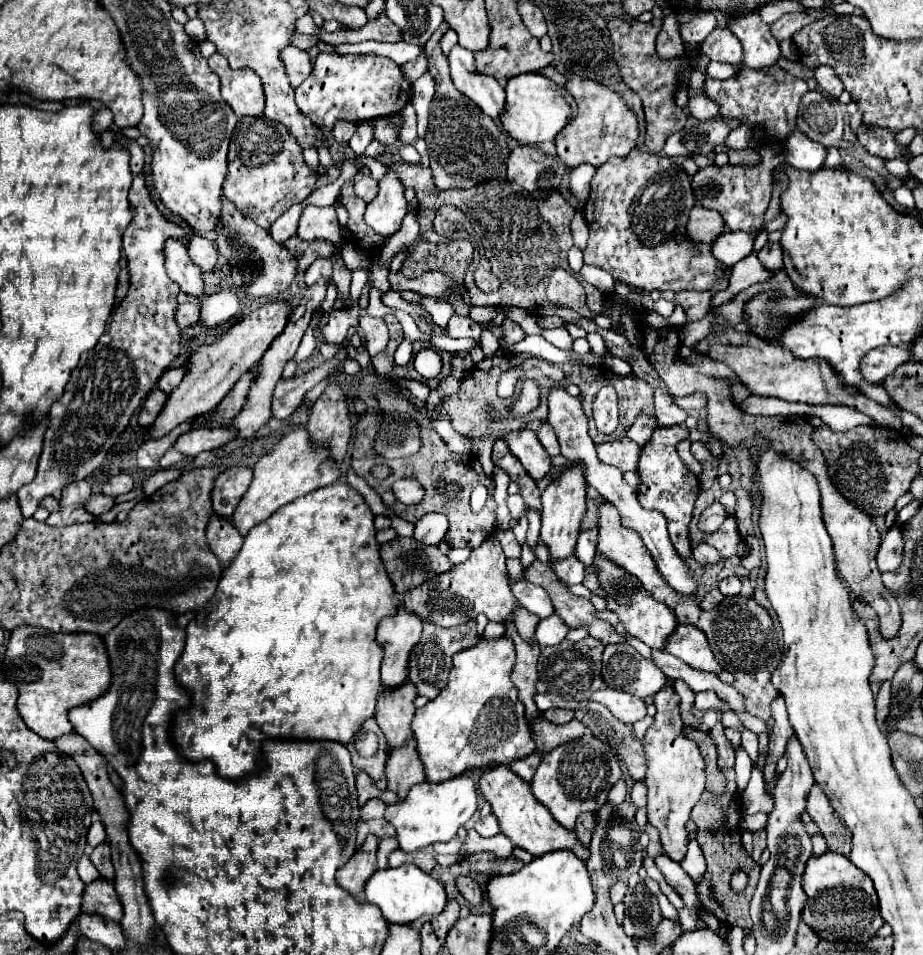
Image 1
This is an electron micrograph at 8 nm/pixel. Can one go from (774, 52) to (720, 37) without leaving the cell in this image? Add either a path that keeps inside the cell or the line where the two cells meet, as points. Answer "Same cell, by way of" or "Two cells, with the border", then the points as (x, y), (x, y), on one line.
Two cells, with the border (729, 27), (731, 29), (731, 32), (735, 34), (735, 36), (740, 40), (740, 45), (743, 47), (743, 61), (741, 62), (741, 66)

